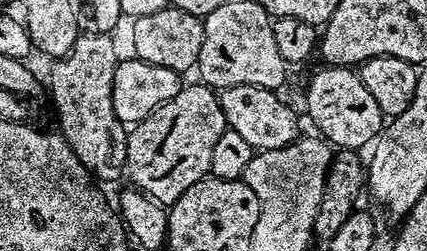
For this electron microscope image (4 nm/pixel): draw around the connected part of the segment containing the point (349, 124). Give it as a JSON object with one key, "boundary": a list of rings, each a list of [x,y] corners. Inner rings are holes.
{"boundary":[[[327,65],[322,68],[312,75],[311,82],[307,85],[307,113],[311,116],[312,123],[319,128],[316,129],[318,136],[343,151],[359,151],[362,150],[362,145],[370,146],[383,132],[385,124],[381,107],[377,107],[377,99],[369,95],[369,87],[365,87],[354,68],[342,65]]]}

